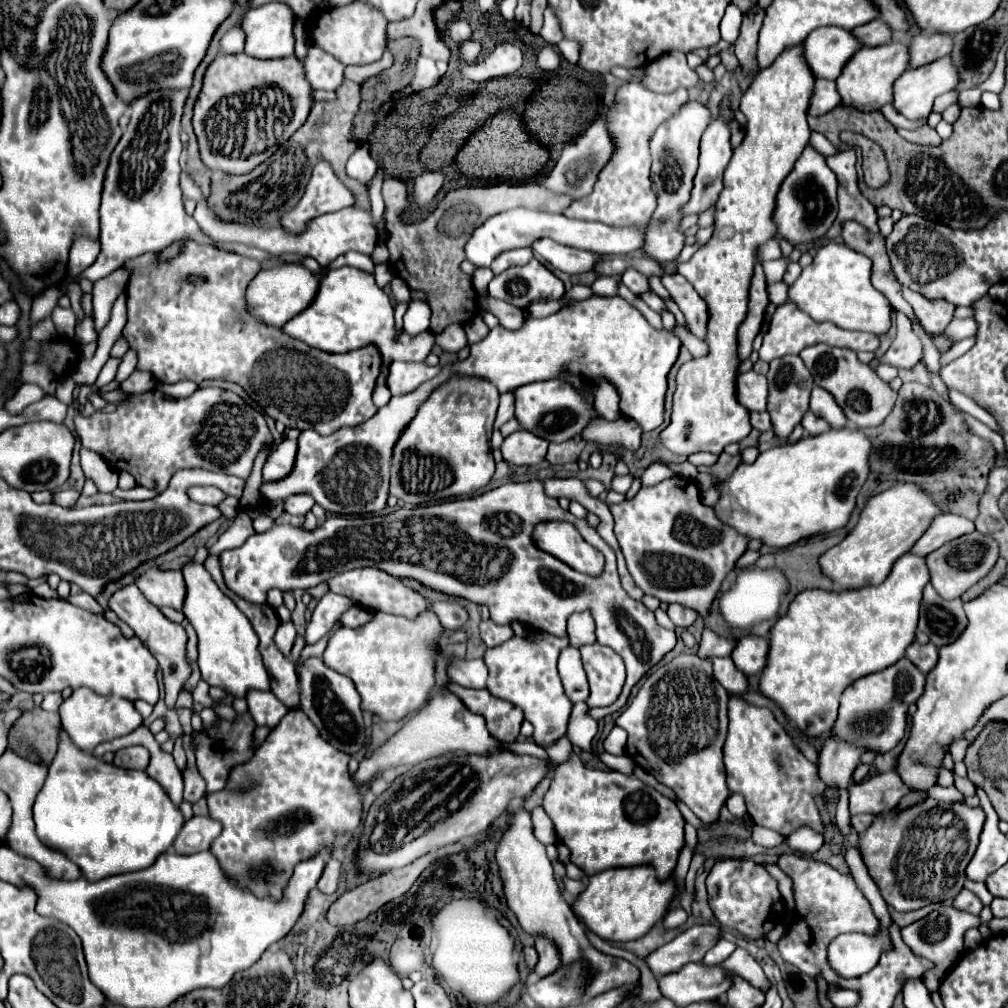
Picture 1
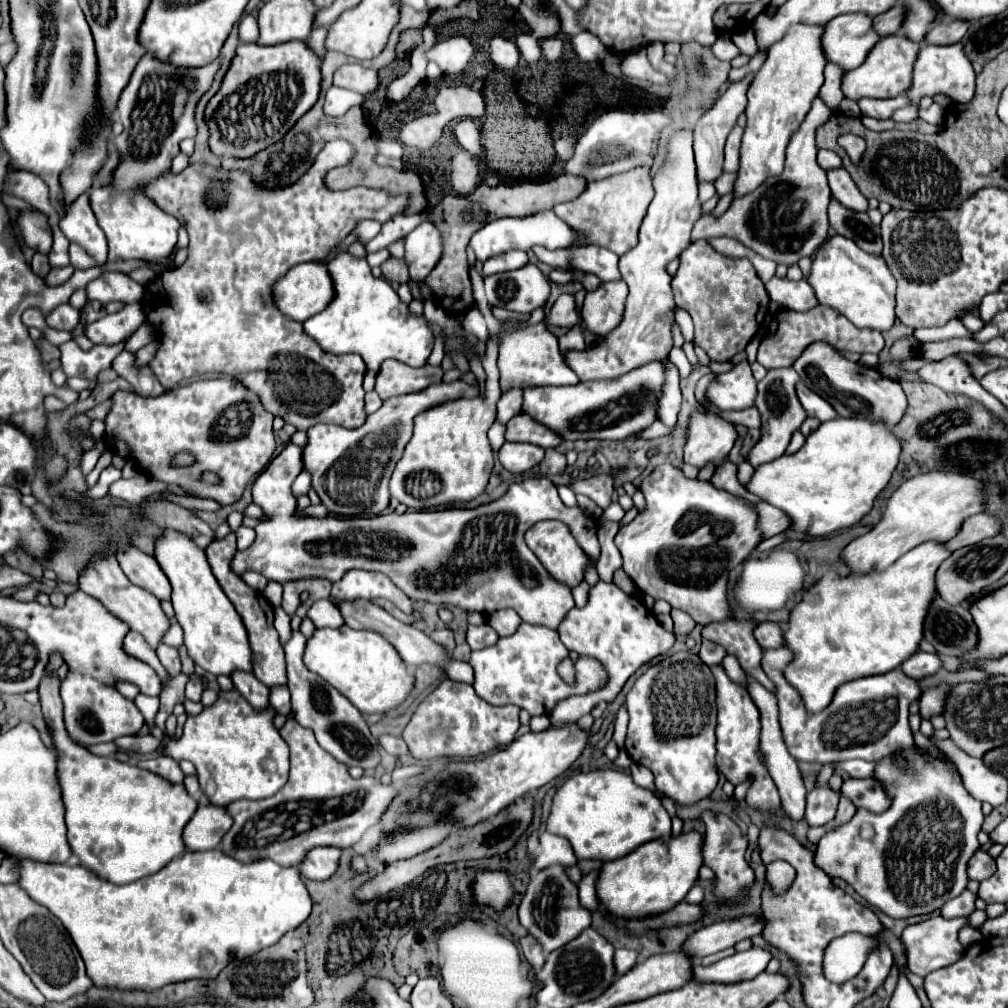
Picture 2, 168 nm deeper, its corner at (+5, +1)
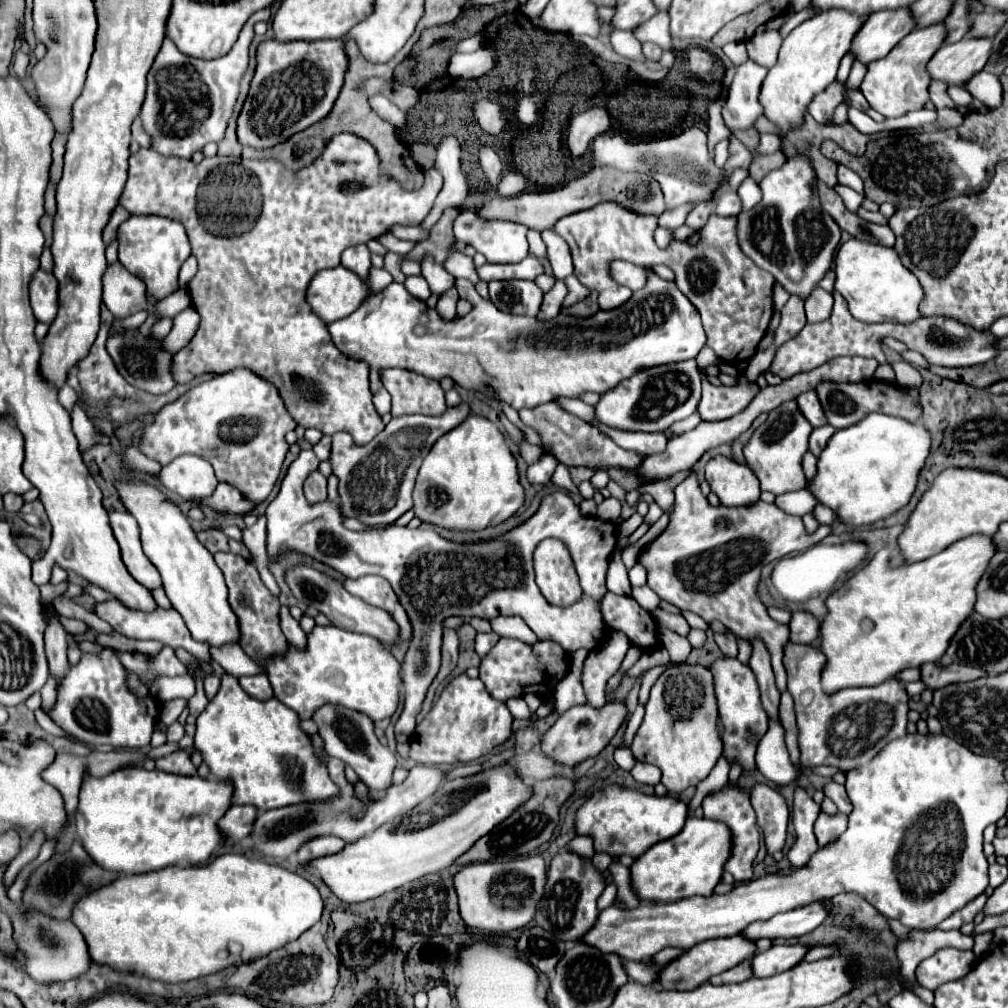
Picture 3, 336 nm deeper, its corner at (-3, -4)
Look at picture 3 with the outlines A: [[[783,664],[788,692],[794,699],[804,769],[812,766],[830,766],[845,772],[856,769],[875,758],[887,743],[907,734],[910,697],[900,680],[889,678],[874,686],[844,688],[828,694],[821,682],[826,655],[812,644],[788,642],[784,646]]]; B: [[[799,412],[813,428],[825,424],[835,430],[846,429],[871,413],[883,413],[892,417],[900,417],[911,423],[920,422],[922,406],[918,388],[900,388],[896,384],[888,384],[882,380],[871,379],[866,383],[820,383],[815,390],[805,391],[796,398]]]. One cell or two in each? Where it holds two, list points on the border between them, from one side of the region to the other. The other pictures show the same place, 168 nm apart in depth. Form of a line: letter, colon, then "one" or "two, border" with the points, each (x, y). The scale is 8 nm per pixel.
A: one
B: two, border (814, 390), (821, 407), (827, 423)

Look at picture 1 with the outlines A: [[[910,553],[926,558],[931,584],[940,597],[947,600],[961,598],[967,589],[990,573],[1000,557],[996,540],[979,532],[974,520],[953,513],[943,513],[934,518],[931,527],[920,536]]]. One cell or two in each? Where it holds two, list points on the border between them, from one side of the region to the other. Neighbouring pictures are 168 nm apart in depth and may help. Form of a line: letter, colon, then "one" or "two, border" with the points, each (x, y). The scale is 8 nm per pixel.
A: two, border (977, 530), (954, 538), (924, 556)

